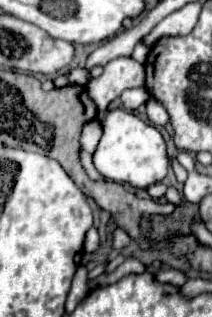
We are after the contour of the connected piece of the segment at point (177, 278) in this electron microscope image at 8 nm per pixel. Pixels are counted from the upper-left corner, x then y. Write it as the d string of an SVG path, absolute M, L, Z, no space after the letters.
M177 269L159 270L155 275L158 281L162 281L162 283L172 283L172 285L178 287L181 287L187 280L186 275Z

